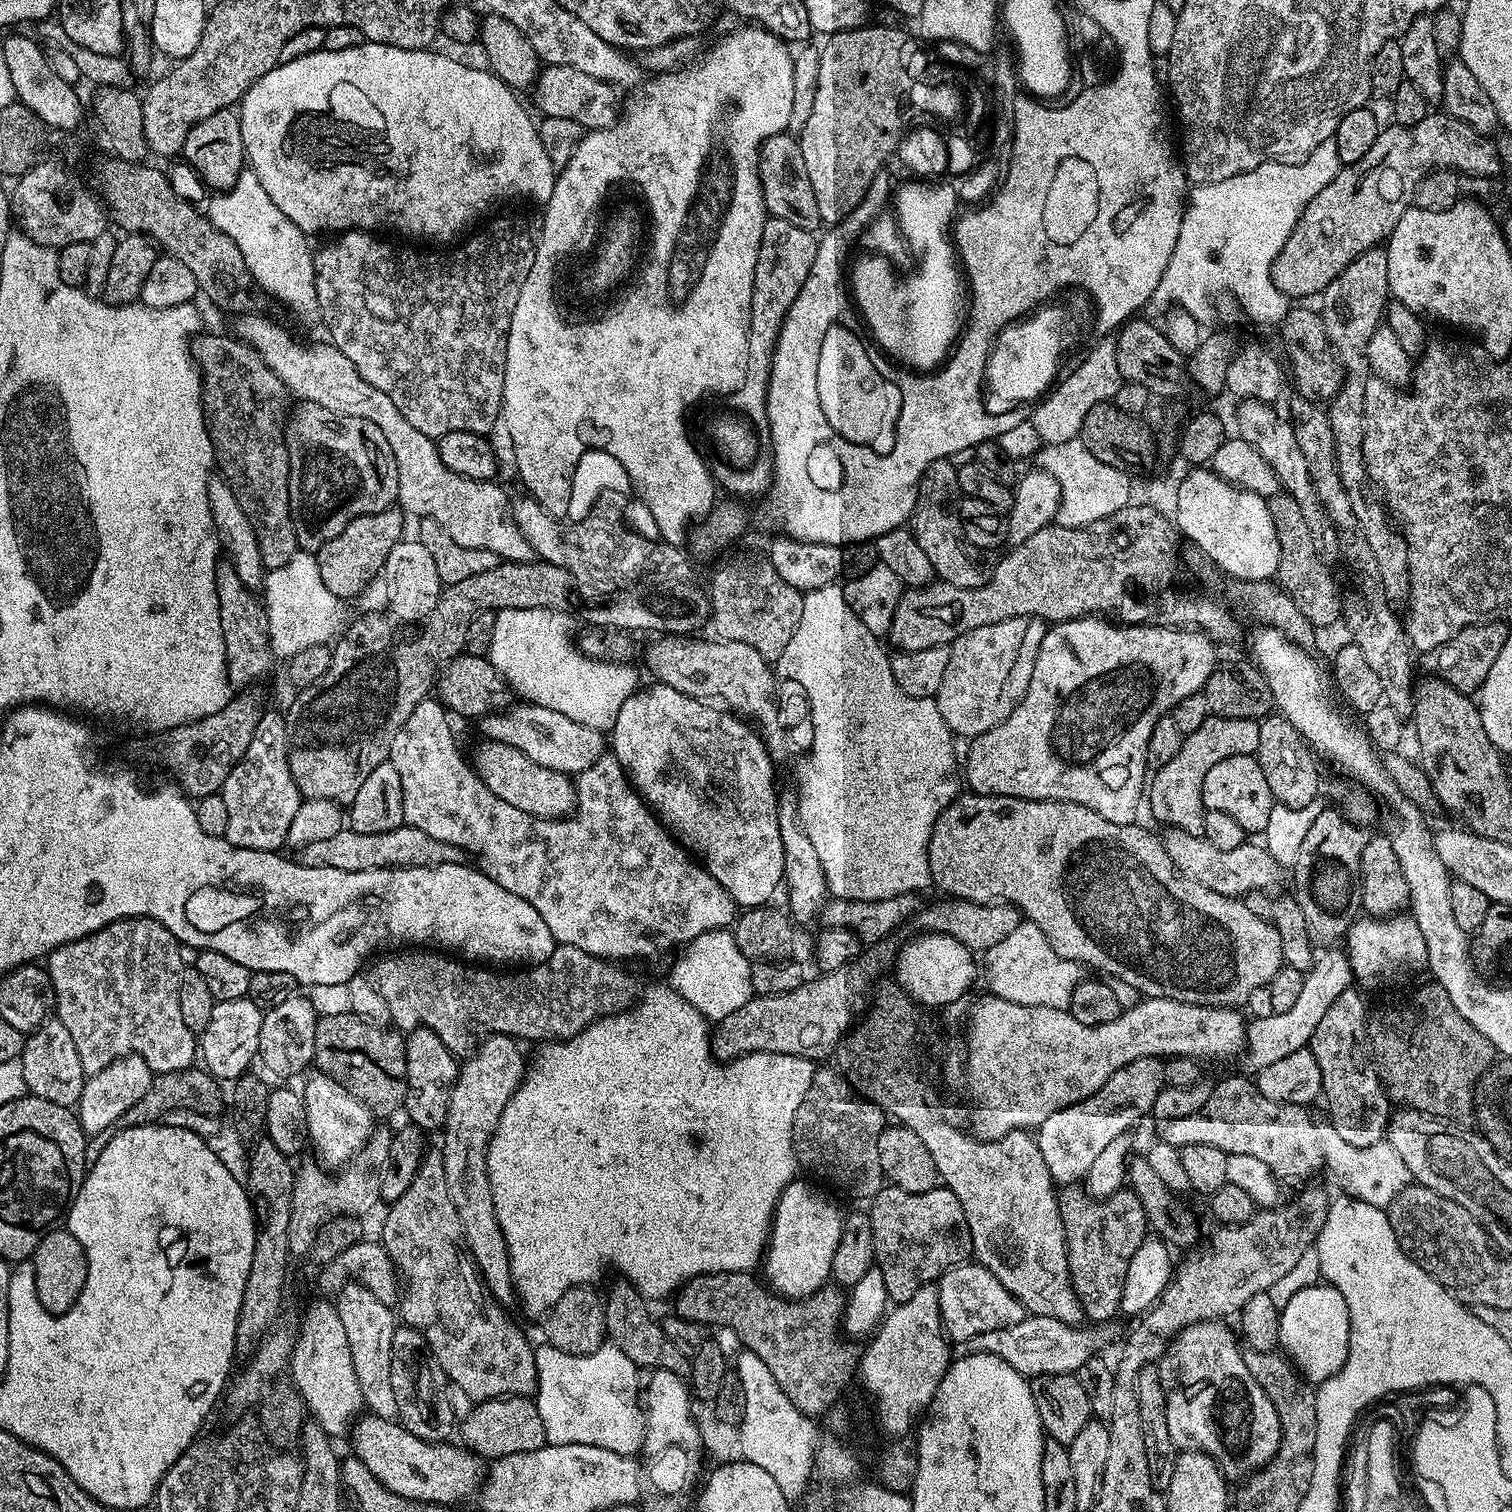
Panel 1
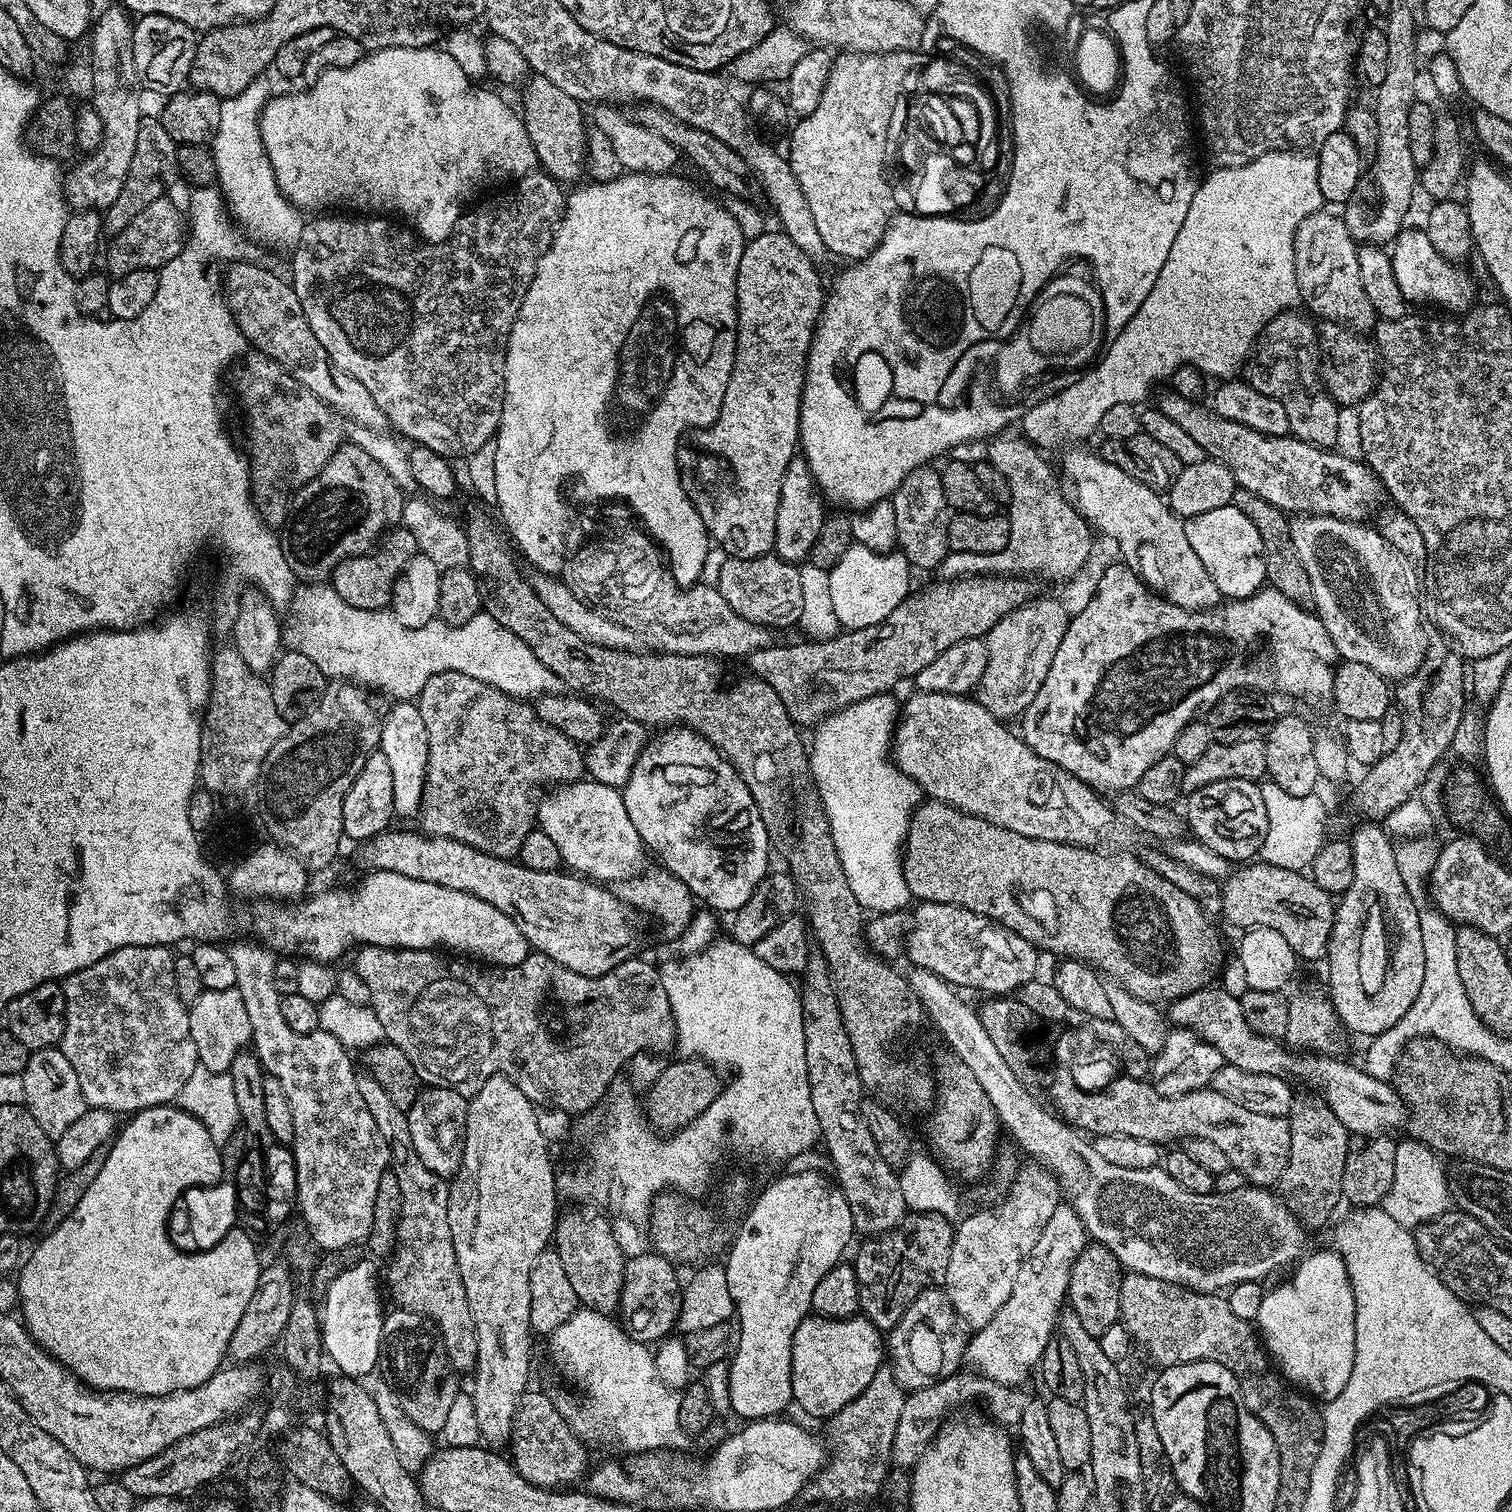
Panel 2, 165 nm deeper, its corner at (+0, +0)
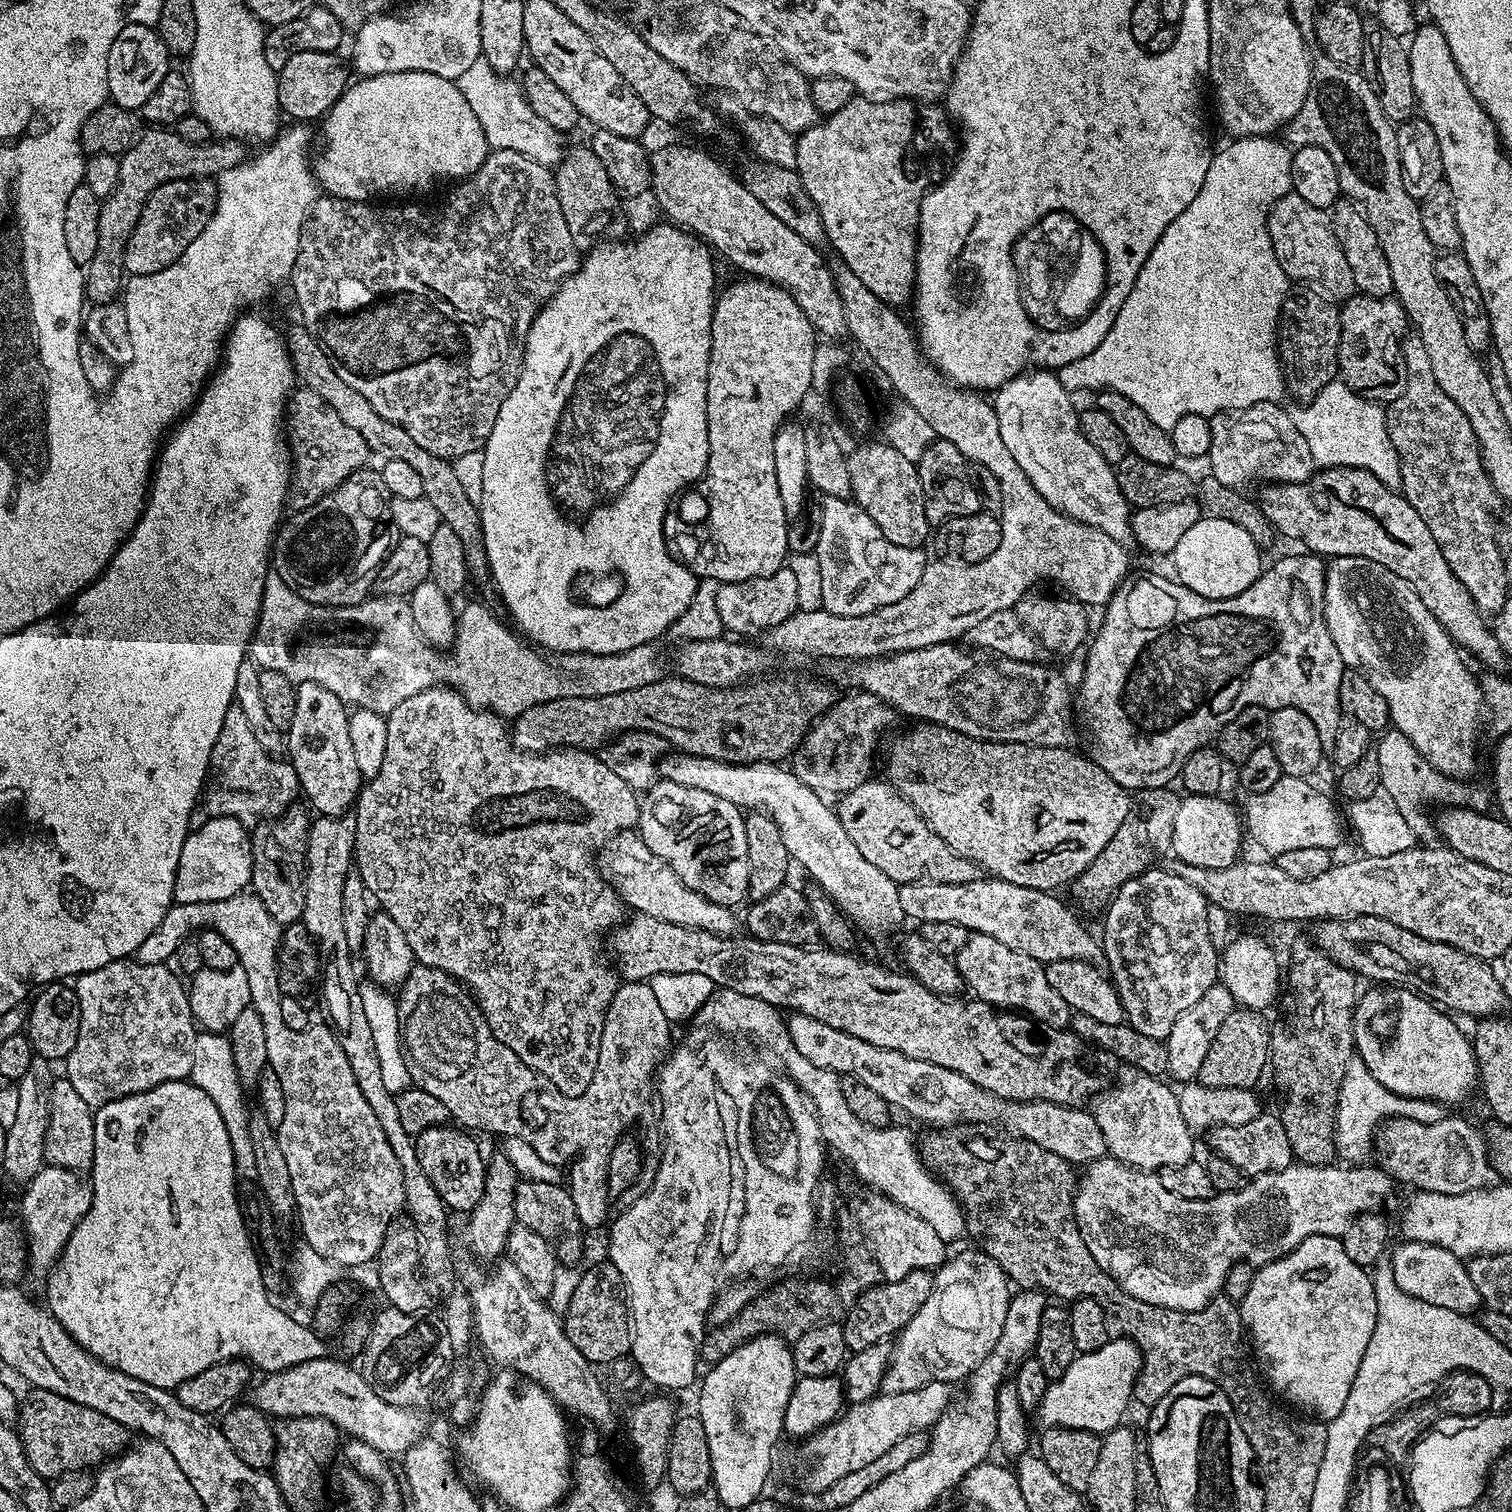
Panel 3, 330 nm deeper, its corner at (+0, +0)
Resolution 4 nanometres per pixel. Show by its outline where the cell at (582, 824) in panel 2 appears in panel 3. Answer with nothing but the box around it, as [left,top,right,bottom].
[598,830,737,936]

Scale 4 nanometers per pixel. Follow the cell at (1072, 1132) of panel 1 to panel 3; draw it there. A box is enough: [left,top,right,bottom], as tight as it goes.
[880,1250,1010,1395]

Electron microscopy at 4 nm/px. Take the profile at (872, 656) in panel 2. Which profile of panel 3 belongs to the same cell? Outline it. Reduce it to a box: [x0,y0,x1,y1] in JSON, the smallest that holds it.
[510,674,834,764]

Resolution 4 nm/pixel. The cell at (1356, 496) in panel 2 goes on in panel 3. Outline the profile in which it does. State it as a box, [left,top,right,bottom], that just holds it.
[1258,468,1510,673]

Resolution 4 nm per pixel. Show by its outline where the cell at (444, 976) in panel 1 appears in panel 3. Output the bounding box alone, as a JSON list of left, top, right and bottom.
[399,967,674,1230]

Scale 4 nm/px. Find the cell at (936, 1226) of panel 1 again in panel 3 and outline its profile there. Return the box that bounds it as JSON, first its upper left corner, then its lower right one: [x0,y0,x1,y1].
[842,1271,932,1353]

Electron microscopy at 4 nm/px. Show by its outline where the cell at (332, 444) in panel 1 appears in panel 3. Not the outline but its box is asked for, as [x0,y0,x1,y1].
[274,466,394,608]

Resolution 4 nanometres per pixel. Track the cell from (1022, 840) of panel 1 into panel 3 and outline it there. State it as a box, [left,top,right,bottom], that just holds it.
[834,779,977,885]

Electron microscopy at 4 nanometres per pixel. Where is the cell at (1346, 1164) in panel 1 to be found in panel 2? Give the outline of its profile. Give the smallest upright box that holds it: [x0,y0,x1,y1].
[1382,1142,1450,1230]

